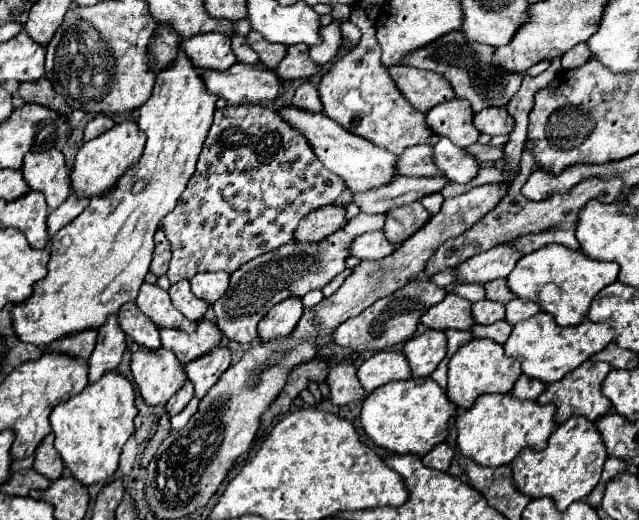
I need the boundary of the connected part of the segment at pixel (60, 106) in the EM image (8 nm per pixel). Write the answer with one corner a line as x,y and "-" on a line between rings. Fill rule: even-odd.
43,77
39,81
29,81
29,83
21,83
19,87
19,97
25,103
37,103
43,107
49,107
57,113
61,113
67,121
71,119
71,107
63,101
63,97
59,97
53,91
53,85

